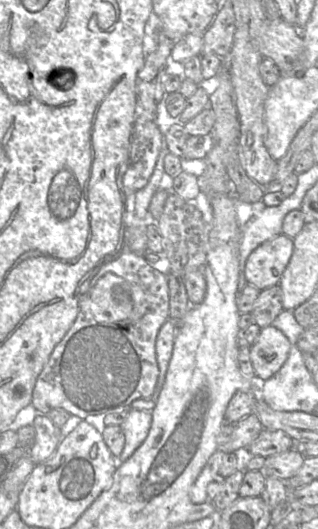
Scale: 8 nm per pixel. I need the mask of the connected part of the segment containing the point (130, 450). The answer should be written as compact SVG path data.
M131 410L120 427L125 435L125 445L118 463L125 462L147 438L152 423L152 411Z

